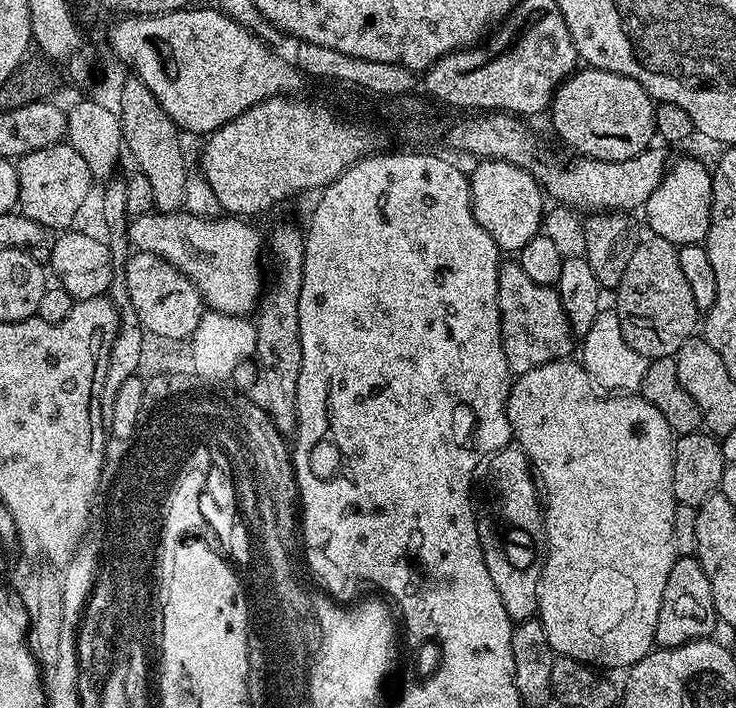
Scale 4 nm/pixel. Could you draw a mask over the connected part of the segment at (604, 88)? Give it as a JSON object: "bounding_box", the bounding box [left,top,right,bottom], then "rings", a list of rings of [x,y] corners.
{"bounding_box":[550,66,656,162],"rings":[[[591,66],[583,70],[573,72],[552,97],[550,113],[557,138],[590,160],[622,162],[645,152],[656,131],[654,101],[648,91],[622,74]]]}

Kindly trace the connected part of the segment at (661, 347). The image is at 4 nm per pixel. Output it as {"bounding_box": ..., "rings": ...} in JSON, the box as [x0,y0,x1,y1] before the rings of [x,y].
{"bounding_box":[614,235,698,361],"rings":[[[649,235],[647,239],[641,239],[634,254],[630,254],[630,262],[614,290],[614,311],[621,322],[623,338],[634,351],[649,361],[667,356],[675,357],[676,351],[688,340],[693,339],[695,332],[692,331],[695,328],[697,331],[698,328],[698,309],[694,302],[694,293],[690,291],[686,277],[682,274],[682,262],[677,245],[661,236]]]}

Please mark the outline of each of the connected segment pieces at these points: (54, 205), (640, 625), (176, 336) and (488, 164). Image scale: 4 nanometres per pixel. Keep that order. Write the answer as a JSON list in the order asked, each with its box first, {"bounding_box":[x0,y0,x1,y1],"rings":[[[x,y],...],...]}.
[{"bounding_box":[15,142,94,230],"rings":[[[61,142],[21,156],[15,165],[18,170],[19,215],[38,222],[45,230],[71,229],[94,184],[94,177],[82,155],[70,143]]]},{"bounding_box":[507,358,678,670],"rings":[[[572,358],[546,362],[526,374],[515,377],[508,390],[507,417],[512,427],[515,443],[532,463],[535,479],[544,487],[542,496],[542,532],[548,543],[548,553],[544,556],[544,565],[538,571],[536,589],[538,590],[538,618],[546,630],[546,638],[557,656],[568,656],[580,664],[595,666],[600,670],[621,668],[627,670],[637,664],[640,659],[653,651],[656,644],[656,627],[658,626],[658,610],[662,610],[662,594],[666,590],[666,578],[670,578],[670,570],[678,559],[674,546],[674,510],[676,495],[672,485],[672,449],[674,433],[671,426],[646,402],[639,394],[616,394],[607,400],[594,387],[583,364]]]},{"bounding_box":[122,251,206,341],"rings":[[[133,251],[131,255],[122,264],[125,268],[125,282],[130,301],[134,304],[145,333],[152,335],[153,332],[164,340],[187,341],[206,311],[199,290],[190,282],[190,278],[186,278],[186,274],[179,272],[161,256],[137,251]]]},{"bounding_box":[468,160,546,254],"rings":[[[480,160],[477,165],[470,172],[468,182],[474,218],[500,247],[501,253],[519,254],[530,238],[541,235],[546,211],[545,193],[530,173],[510,162]]]}]

